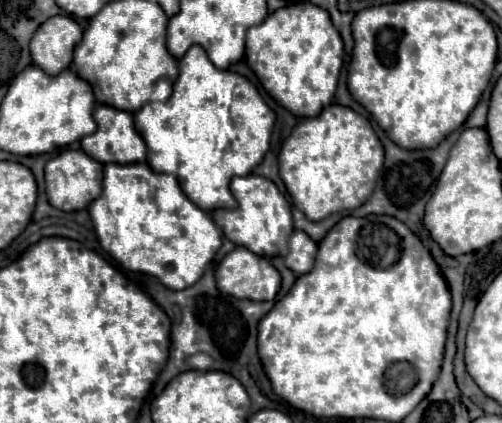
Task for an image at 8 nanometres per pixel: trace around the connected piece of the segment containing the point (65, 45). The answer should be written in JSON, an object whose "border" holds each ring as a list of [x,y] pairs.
{"border":[[[54,16],[46,20],[30,42],[34,66],[46,74],[60,74],[72,62],[74,46],[82,40],[82,28],[70,16]]]}

